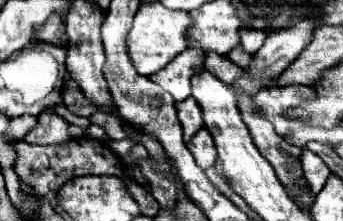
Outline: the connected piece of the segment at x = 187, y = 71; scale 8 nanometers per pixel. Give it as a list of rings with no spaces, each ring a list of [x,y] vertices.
[[[186,49],[160,73],[154,73],[150,79],[158,83],[162,89],[172,93],[172,97],[180,103],[190,97],[190,79],[204,67],[204,53],[200,49]]]

